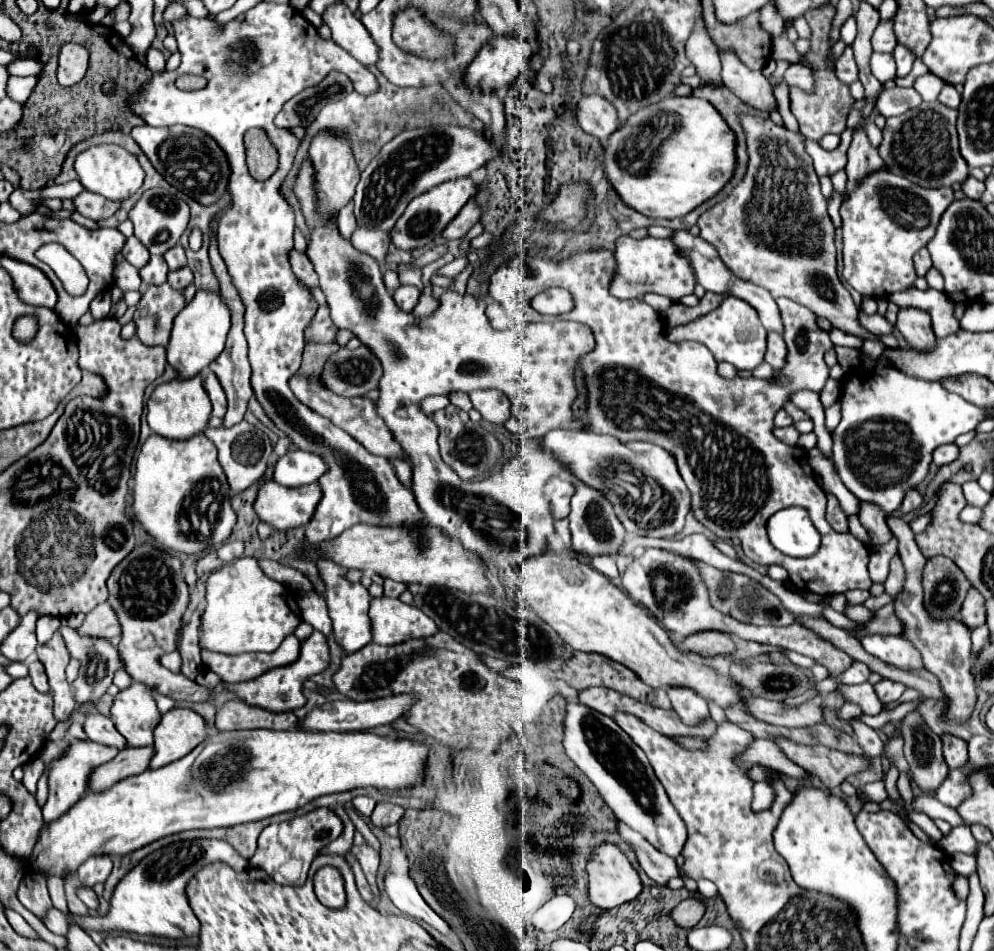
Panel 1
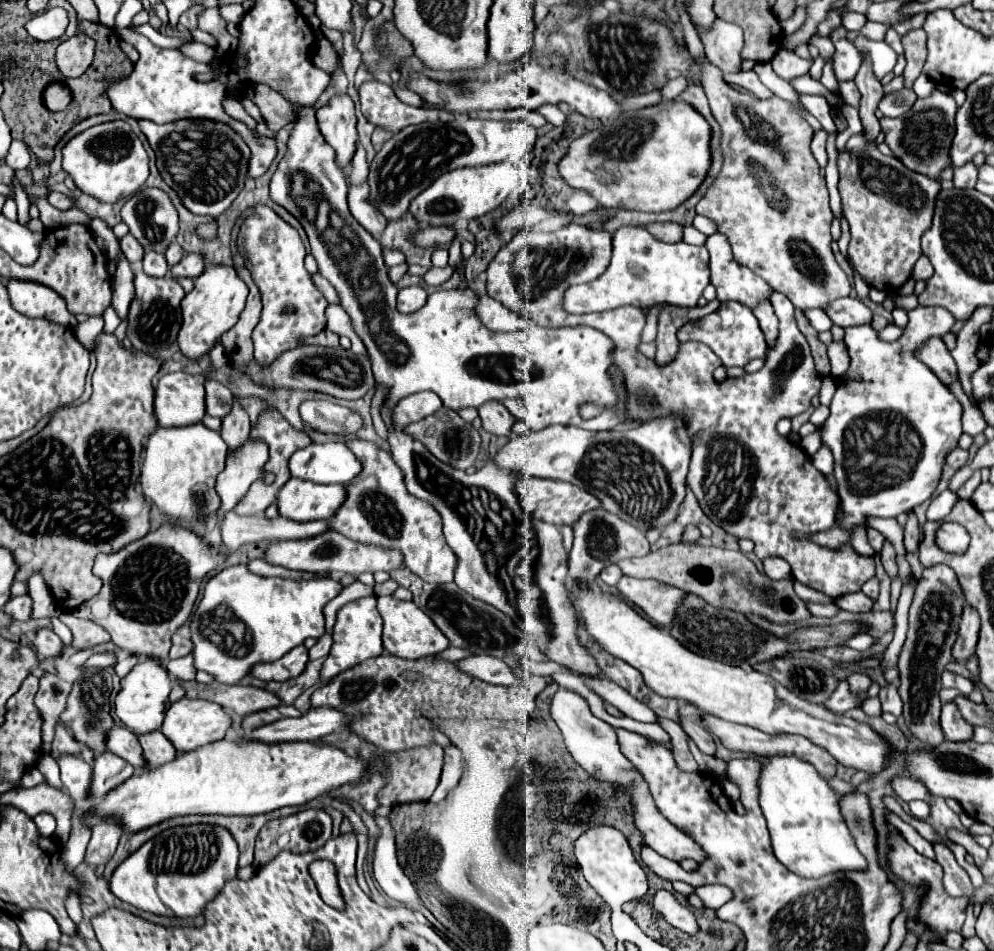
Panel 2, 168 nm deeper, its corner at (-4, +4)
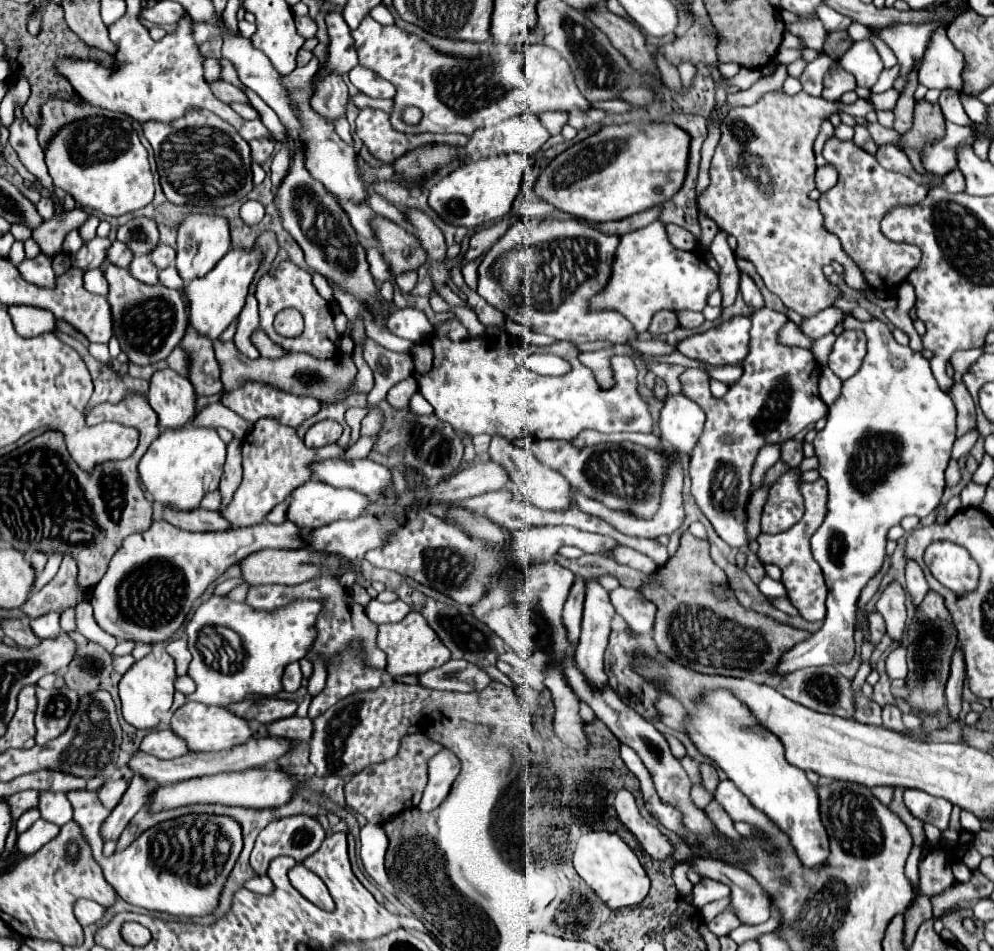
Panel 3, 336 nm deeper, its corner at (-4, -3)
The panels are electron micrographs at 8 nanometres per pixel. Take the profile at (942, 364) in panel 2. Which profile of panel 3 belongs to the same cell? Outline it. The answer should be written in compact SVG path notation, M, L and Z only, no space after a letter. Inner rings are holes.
M963 383L953 385L951 399L957 407L957 437L961 437L975 429L975 405Z

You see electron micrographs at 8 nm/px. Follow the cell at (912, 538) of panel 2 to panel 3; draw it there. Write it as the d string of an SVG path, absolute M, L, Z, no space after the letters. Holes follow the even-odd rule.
M909 561L909 563L907 563L905 579L907 579L907 593L909 593L911 601L913 601L913 605L915 605L915 607L919 607L919 605L921 605L921 601L925 599L927 591L929 591L929 587L927 587L927 581L925 581L925 577L923 577L921 567L917 567L917 563Z

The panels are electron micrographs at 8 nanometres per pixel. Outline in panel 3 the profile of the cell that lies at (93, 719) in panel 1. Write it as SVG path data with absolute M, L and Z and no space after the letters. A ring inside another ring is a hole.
M265 737L265 739L251 739L245 745L237 745L229 751L219 751L219 753L187 753L183 757L171 759L171 761L161 761L155 759L151 755L145 755L141 751L137 751L131 759L129 759L129 767L143 775L145 779L157 783L157 785L173 785L173 783L181 783L187 779L195 779L195 777L205 777L205 775L219 775L219 773L229 773L229 771L247 771L259 765L265 765L269 761L277 761L281 755L285 755L289 751L293 743L283 741L283 739L275 739L275 737Z

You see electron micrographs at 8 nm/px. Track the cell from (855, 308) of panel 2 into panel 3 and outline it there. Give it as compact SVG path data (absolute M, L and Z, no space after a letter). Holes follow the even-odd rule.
M827 307L825 311L819 311L817 315L813 315L809 319L803 319L799 323L799 331L803 335L807 335L809 339L819 339L819 337L831 333L833 327L837 323L841 323L843 319L845 319L845 313L843 311L839 311L835 307Z

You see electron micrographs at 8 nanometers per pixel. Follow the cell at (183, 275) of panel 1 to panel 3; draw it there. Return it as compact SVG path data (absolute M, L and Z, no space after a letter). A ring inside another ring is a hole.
M187 213L181 223L177 225L177 257L175 265L185 283L207 275L219 259L231 249L231 235L229 235L229 221L221 215L207 215L207 213Z

